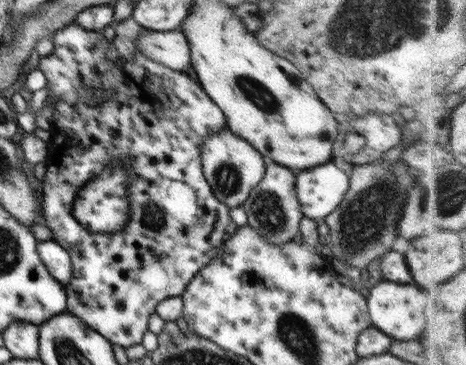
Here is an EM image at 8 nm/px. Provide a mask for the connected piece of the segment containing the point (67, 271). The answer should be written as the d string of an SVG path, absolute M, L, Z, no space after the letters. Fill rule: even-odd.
M49 239L38 241L36 251L46 265L46 269L60 284L66 285L72 282L72 276L74 276L72 259L70 259L70 253L66 249L62 248L56 241Z

